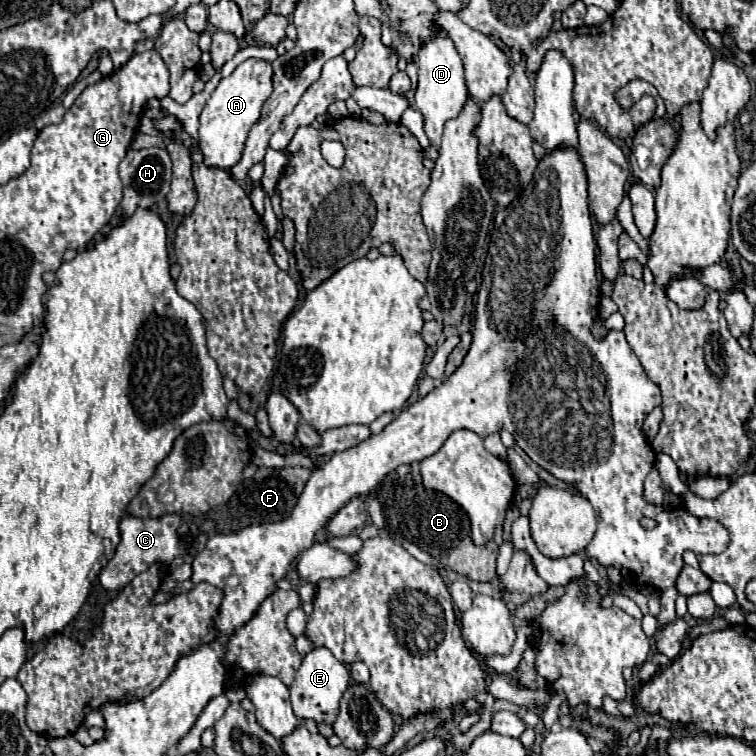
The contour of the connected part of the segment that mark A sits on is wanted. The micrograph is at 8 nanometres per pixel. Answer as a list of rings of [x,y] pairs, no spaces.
[[[261,59],[243,61],[229,77],[221,79],[217,89],[211,93],[207,105],[199,115],[199,149],[203,153],[203,163],[211,169],[229,171],[239,159],[245,145],[245,137],[251,125],[259,119],[261,105],[273,91],[271,87],[271,63]]]

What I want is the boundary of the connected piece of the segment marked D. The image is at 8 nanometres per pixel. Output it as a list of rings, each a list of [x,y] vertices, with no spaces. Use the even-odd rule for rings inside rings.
[[[435,27],[433,39],[421,47],[417,67],[419,67],[419,87],[415,91],[415,109],[423,115],[423,129],[429,137],[431,145],[439,149],[445,121],[459,117],[467,103],[469,93],[465,87],[463,63],[461,63],[457,51],[453,49],[453,41],[449,41],[449,37],[445,37],[445,33]]]

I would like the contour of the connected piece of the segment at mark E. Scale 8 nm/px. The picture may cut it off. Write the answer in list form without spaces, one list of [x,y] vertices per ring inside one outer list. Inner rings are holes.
[[[325,647],[313,649],[303,657],[301,667],[295,673],[293,685],[289,687],[291,705],[297,719],[313,719],[317,725],[327,723],[331,725],[339,713],[339,699],[349,685],[349,671],[343,663],[339,663],[333,653]]]

